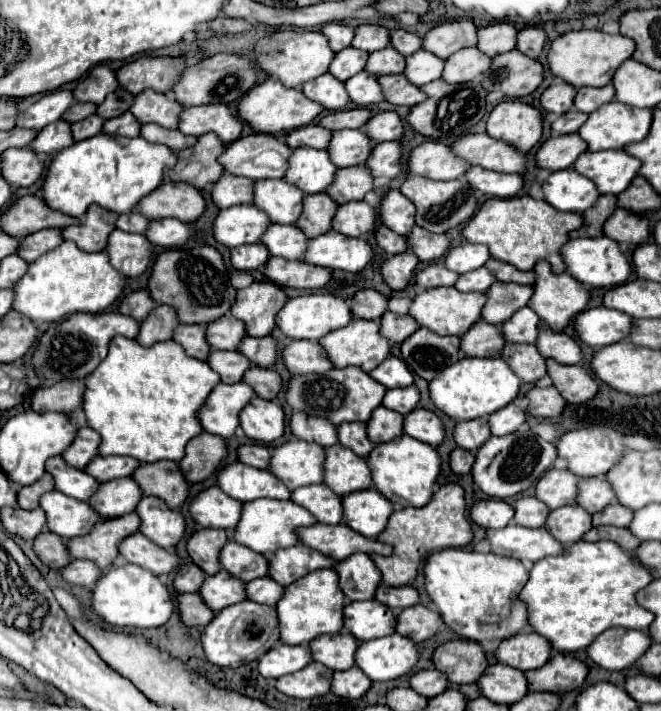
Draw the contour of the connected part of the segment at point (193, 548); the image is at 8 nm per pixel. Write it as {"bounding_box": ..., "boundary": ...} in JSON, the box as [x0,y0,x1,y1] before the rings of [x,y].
{"bounding_box":[186,529,228,575],"boundary":[[[200,529],[186,541],[186,551],[206,575],[214,575],[216,571],[220,571],[218,555],[226,541],[228,537],[224,529]]]}

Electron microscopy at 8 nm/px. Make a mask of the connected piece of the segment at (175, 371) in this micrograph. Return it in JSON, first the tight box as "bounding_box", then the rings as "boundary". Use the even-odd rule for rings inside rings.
{"bounding_box":[82,335,220,463],"boundary":[[[116,335],[110,341],[106,359],[94,369],[92,375],[84,379],[84,401],[82,409],[86,413],[88,425],[98,431],[100,445],[98,455],[128,455],[138,459],[140,463],[152,463],[160,459],[180,461],[184,455],[186,443],[202,433],[202,427],[196,419],[198,409],[210,395],[212,387],[220,383],[220,375],[214,373],[206,361],[198,361],[188,357],[182,347],[174,341],[160,341],[152,347],[142,347],[134,339]]]}

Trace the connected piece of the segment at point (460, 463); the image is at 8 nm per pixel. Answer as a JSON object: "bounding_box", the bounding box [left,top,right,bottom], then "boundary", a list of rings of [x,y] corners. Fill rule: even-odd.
{"bounding_box":[450,447,474,475],"boundary":[[[458,447],[458,449],[454,449],[454,451],[450,453],[450,469],[452,469],[452,473],[456,473],[456,475],[466,475],[466,473],[470,473],[472,463],[474,463],[474,453],[470,453],[470,451],[462,451],[462,449]]]}

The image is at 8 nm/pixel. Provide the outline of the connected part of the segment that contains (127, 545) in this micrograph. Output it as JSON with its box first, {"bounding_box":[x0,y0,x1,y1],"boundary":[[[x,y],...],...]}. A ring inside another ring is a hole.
{"bounding_box":[118,533,180,575],"boundary":[[[134,533],[134,535],[128,535],[126,539],[122,539],[118,543],[118,553],[128,563],[154,571],[154,575],[170,573],[170,571],[178,569],[178,565],[180,565],[174,551],[166,551],[166,549],[158,547],[156,543],[150,543],[150,539],[146,539],[142,533]]]}

